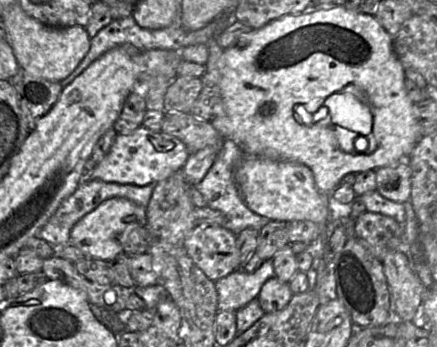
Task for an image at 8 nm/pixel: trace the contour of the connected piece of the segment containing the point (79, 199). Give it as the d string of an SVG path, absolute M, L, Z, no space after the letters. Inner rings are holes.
M96 179L81 182L75 192L63 200L56 212L50 217L46 225L41 229L38 237L45 240L50 245L61 245L69 243L70 233L73 226L83 216L98 207L103 201L115 197L121 197L134 202L138 206L146 208L151 198L152 188L154 186L155 184L137 186L132 184L108 183Z

